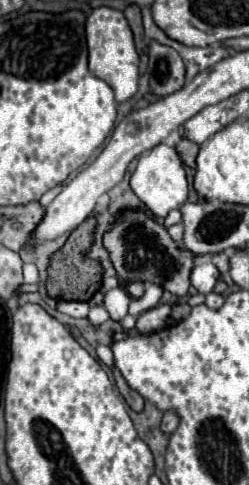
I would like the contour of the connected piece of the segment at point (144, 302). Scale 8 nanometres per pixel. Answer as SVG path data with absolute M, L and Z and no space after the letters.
M150 285L150 287L146 289L146 293L144 293L142 299L136 299L136 301L130 303L130 305L132 305L132 313L134 313L134 315L140 315L142 311L148 311L148 309L156 307L158 301L160 301L160 295L162 295L162 289L160 289L158 285Z

